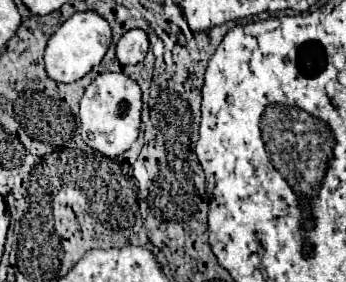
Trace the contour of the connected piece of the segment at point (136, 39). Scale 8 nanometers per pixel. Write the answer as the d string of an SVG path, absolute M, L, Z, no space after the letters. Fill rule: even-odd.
M128 30L116 44L116 58L120 64L138 64L144 60L148 50L148 36L144 30Z

